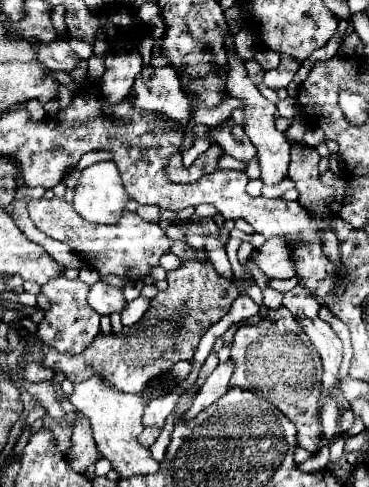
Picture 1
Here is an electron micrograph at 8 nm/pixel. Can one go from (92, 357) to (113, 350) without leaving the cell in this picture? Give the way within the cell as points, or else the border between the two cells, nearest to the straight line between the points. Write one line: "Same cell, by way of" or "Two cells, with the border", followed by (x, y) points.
Same cell, by way of (102, 355)

